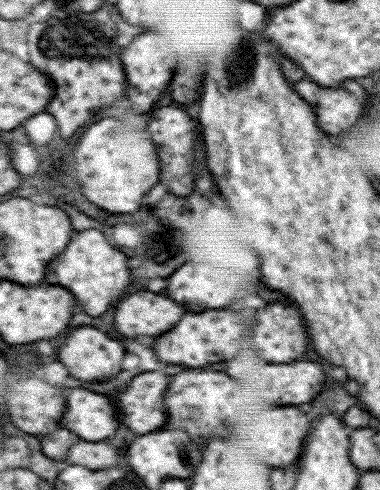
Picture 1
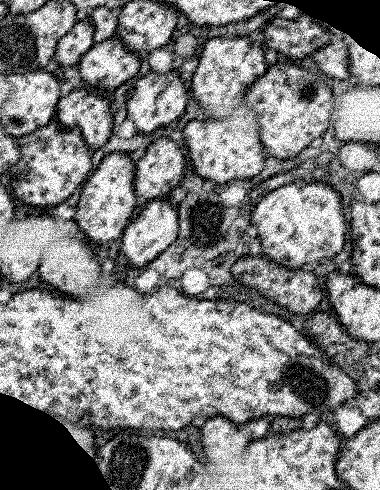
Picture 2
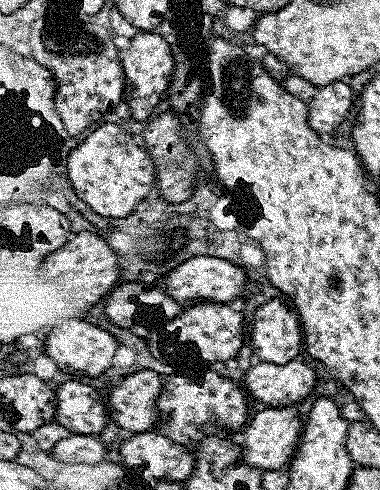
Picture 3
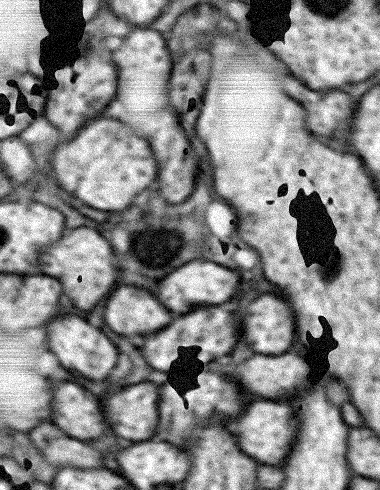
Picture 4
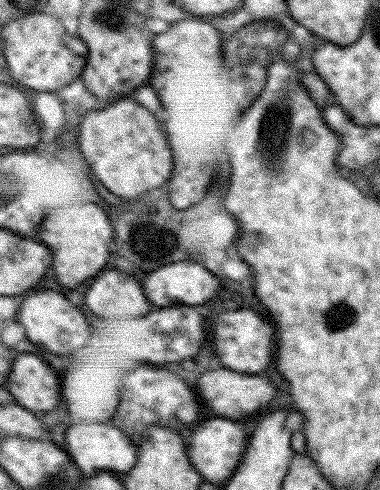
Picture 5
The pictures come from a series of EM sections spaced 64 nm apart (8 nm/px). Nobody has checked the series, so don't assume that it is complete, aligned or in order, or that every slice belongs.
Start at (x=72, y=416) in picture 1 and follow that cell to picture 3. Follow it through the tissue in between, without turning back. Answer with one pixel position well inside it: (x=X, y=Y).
(x=80, y=409)

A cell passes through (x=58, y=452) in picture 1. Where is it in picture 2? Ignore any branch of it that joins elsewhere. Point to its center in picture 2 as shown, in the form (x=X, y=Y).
(x=105, y=20)

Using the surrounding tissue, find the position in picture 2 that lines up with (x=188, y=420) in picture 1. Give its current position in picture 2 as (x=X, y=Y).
(x=46, y=146)

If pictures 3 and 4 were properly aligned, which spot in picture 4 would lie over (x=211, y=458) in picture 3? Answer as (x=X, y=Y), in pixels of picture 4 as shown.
(x=210, y=451)

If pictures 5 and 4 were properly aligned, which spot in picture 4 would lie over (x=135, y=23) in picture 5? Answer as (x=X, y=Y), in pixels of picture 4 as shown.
(x=90, y=45)

